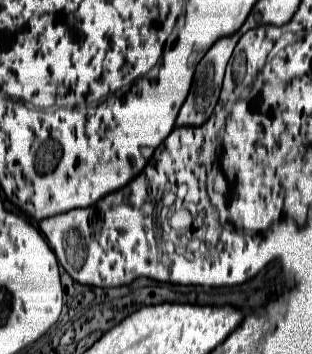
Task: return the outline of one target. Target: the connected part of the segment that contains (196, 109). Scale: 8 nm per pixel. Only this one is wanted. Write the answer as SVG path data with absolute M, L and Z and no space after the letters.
M238 36L220 38L198 62L190 94L176 118L178 128L198 126L198 122L206 122L208 114L214 112L214 106L218 104L218 94L222 88L224 70L238 40L240 40Z

